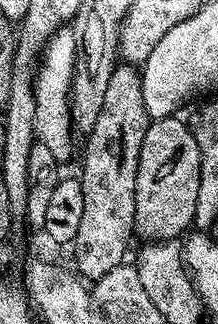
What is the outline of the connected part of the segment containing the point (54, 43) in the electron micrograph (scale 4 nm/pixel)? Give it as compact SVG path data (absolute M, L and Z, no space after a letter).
M62 29L45 44L35 71L33 92L35 93L35 125L33 134L36 142L51 152L59 165L73 155L73 118L69 115L69 84L73 81L74 64L77 62L77 39L72 30Z

